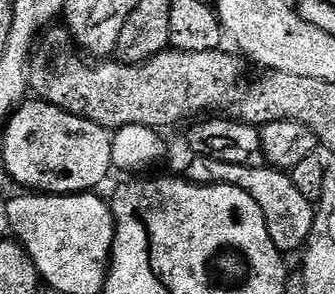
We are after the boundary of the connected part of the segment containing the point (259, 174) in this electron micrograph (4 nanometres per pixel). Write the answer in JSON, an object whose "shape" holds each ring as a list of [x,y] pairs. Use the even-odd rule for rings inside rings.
{"shape":[[[193,156],[190,159],[189,167],[183,171],[188,181],[194,182],[196,186],[238,186],[251,196],[251,200],[255,200],[255,204],[259,204],[267,220],[267,232],[271,232],[271,240],[282,254],[292,255],[292,250],[300,251],[308,242],[313,227],[315,206],[307,200],[307,196],[299,193],[299,188],[295,188],[292,177],[286,171],[275,170],[268,165],[251,168],[239,164],[227,164],[200,156]]]}

